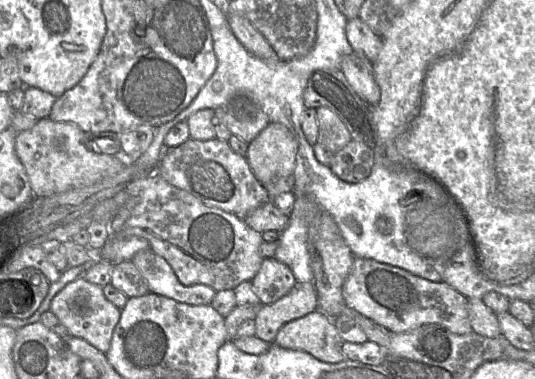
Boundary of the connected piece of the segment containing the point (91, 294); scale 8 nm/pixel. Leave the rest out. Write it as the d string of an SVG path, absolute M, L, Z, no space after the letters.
M84 277L67 284L53 298L50 311L59 318L71 335L85 339L105 354L110 349L114 329L121 317L121 309L105 297L103 288L88 282Z

